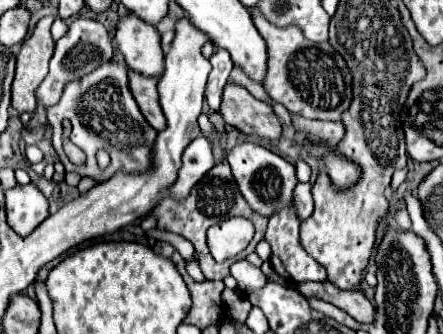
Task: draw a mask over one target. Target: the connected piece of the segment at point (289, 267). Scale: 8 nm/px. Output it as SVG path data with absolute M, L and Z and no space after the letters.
M293 206L287 208L287 212L279 212L279 216L271 216L265 240L271 244L271 264L279 276L297 282L325 278L323 266L301 246L299 220Z

